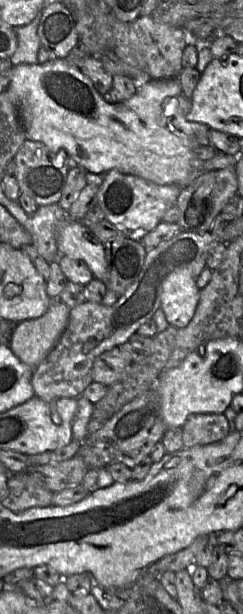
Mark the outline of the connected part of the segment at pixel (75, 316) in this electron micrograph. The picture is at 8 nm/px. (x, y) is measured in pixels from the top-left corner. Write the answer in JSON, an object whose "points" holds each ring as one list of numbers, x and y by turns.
{"points":[[209,231,181,232,147,251,139,276,113,305,105,306,87,300,71,308,68,324,59,341,34,370,31,384,35,396,45,401,60,397,77,399,81,396,93,381,92,368,96,357,125,343,161,308,163,286,167,277,175,270,189,269,197,278,206,268,210,251,218,243,224,243,222,238]]}

